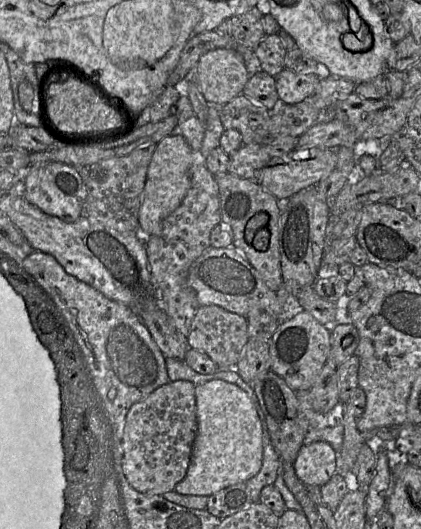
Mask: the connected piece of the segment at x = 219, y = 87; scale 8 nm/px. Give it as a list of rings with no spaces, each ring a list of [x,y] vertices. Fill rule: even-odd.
[[[217,48],[203,54],[194,70],[194,78],[207,102],[225,105],[242,94],[250,71],[235,49]]]

